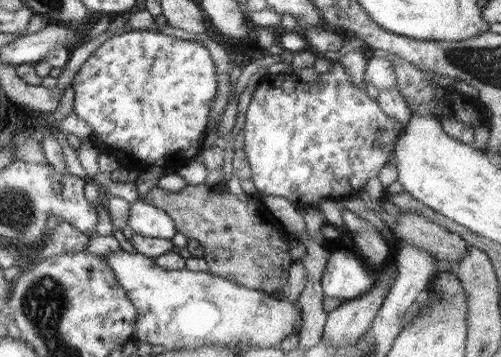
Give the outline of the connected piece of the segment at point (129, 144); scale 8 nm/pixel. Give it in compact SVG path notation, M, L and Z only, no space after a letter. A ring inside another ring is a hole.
M143 29L114 35L105 40L93 54L85 59L85 62L82 62L81 68L78 68L70 86L75 91L73 111L93 129L92 139L96 142L97 148L112 154L117 159L120 167L135 168L141 162L145 162L150 166L162 166L169 163L173 158L185 158L187 161L200 154L203 150L205 131L209 124L211 106L213 106L214 100L217 98L218 78L210 52L201 43L177 39L153 29Z

